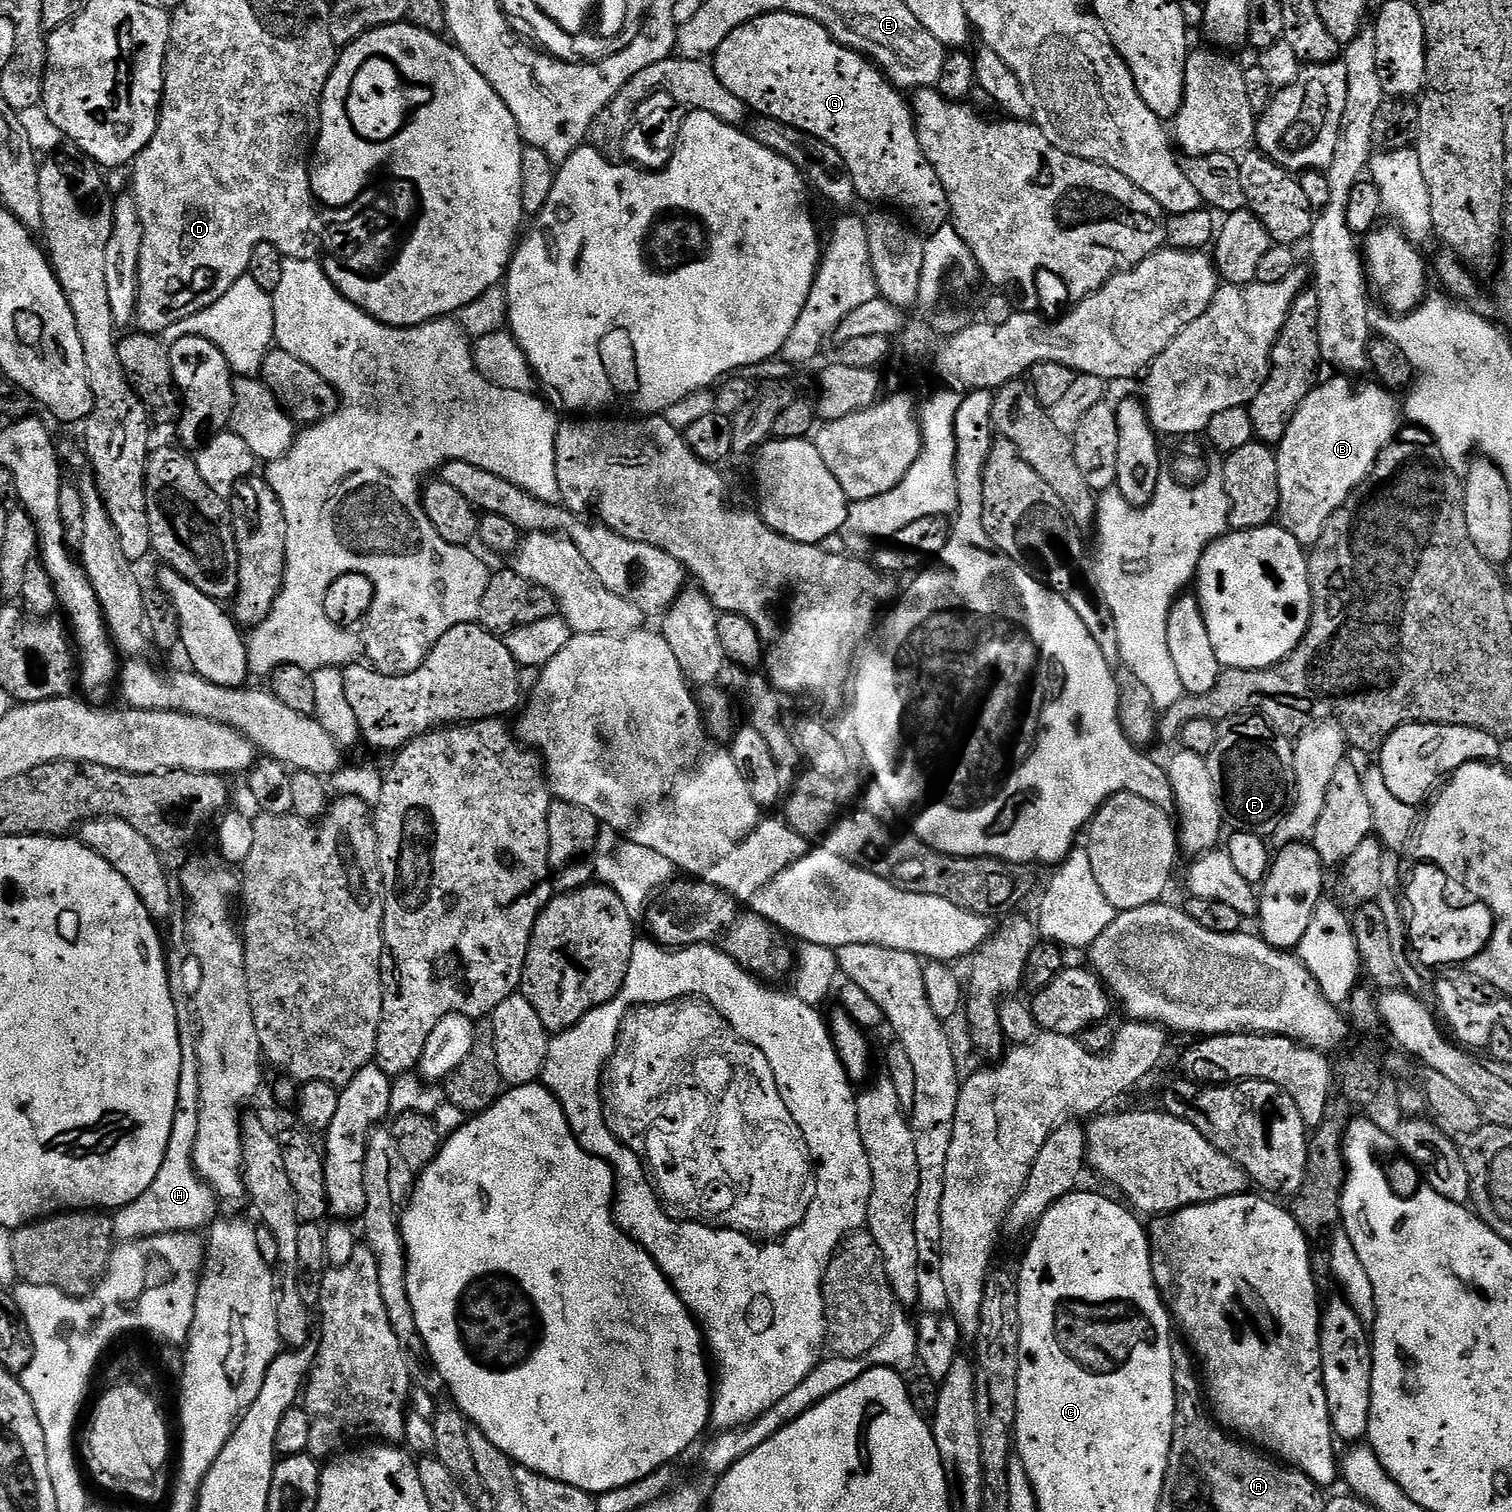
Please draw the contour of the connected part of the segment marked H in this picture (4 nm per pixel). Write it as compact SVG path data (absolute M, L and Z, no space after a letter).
M188 1020L180 1026L182 1046L182 1074L178 1078L178 1106L174 1110L174 1126L170 1130L170 1146L162 1158L158 1178L150 1182L150 1190L142 1198L134 1198L115 1213L115 1239L131 1242L161 1236L167 1232L199 1233L217 1219L218 1197L194 1166L194 1144L198 1142L198 1112L200 1110L200 1063L198 1062L198 1034L195 1021Z

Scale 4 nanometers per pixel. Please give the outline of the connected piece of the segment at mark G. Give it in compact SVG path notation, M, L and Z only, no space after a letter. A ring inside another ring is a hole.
M782 12L754 18L738 26L722 42L711 65L722 86L753 113L788 123L832 146L845 160L861 201L909 212L916 219L915 227L924 234L934 233L949 223L946 190L918 142L914 113L905 93L896 88L872 60L844 48L818 22Z

